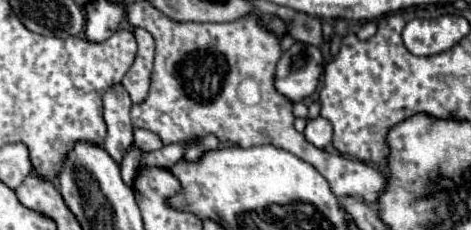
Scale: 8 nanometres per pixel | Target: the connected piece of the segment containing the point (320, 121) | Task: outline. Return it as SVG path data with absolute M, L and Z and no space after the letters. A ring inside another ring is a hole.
M316 117L316 119L312 119L312 121L306 123L304 137L306 137L308 143L312 143L314 147L324 149L324 147L332 141L332 125L330 125L328 119L324 119L324 117Z

